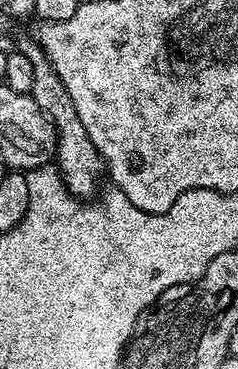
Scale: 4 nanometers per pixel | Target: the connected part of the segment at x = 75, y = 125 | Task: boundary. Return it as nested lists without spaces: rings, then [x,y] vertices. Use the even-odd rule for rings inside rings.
[[[29,39],[19,45],[19,52],[27,55],[35,67],[34,82],[31,86],[31,96],[35,103],[45,112],[57,135],[57,148],[55,150],[55,164],[60,172],[63,183],[69,192],[78,199],[92,198],[92,193],[97,189],[97,172],[102,172],[103,162],[95,143],[87,135],[87,127],[79,123],[79,111],[75,111],[75,103],[71,103],[71,95],[63,87],[55,67],[47,59],[36,40]]]

